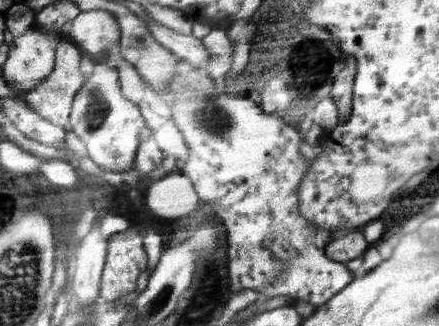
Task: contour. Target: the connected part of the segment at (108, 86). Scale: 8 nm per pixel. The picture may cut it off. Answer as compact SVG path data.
M95 60L94 63L93 72L86 75L81 90L74 96L68 123L71 132L85 142L89 158L99 164L99 168L111 173L125 173L135 165L135 152L139 148L137 134L143 128L143 118L137 105L123 97L118 70L109 68L105 60Z

